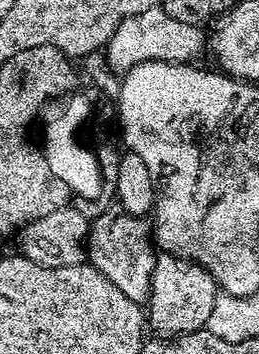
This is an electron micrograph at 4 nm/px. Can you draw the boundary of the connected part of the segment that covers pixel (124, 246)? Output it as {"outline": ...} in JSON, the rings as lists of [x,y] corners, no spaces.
{"outline":[[[106,209],[103,214],[91,220],[87,240],[87,262],[99,269],[115,289],[121,290],[131,301],[142,305],[149,302],[151,277],[157,264],[155,243],[151,231],[145,228],[146,220],[135,215],[126,215],[120,209]]]}

